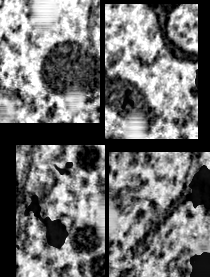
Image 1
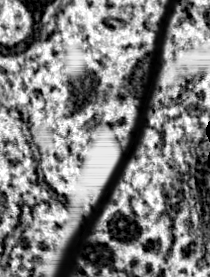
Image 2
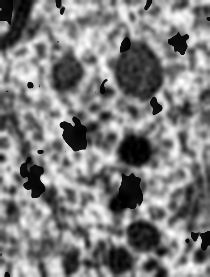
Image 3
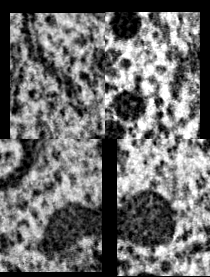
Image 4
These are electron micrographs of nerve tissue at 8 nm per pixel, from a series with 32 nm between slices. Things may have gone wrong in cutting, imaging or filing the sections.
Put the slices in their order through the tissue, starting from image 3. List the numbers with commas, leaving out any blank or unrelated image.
3, 2, 4, 1

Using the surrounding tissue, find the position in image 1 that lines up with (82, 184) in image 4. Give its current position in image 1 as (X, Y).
(112, 54)

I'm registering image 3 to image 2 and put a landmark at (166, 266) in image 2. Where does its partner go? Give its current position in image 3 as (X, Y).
(179, 270)

